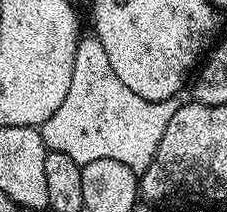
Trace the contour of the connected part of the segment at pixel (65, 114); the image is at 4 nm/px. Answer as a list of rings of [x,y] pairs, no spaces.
[[[88,36],[88,38],[80,39],[78,44],[74,56],[73,77],[65,100],[61,102],[61,107],[57,108],[57,112],[43,123],[41,133],[48,151],[68,155],[79,165],[92,163],[94,160],[113,159],[125,164],[137,176],[141,176],[153,162],[157,145],[160,144],[161,137],[165,134],[166,125],[172,120],[174,112],[177,112],[180,105],[178,97],[167,101],[147,101],[144,97],[130,91],[114,71],[112,61],[109,60],[108,53],[105,52],[99,39]]]

